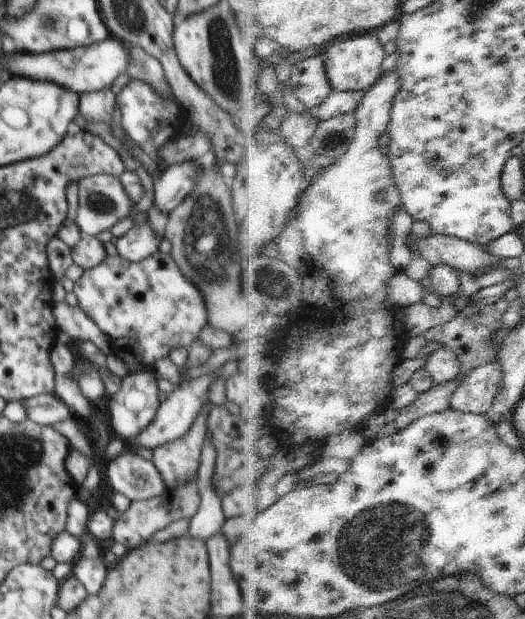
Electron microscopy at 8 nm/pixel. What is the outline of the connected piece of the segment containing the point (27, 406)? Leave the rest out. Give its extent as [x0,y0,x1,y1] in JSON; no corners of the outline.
[22,394,71,426]

